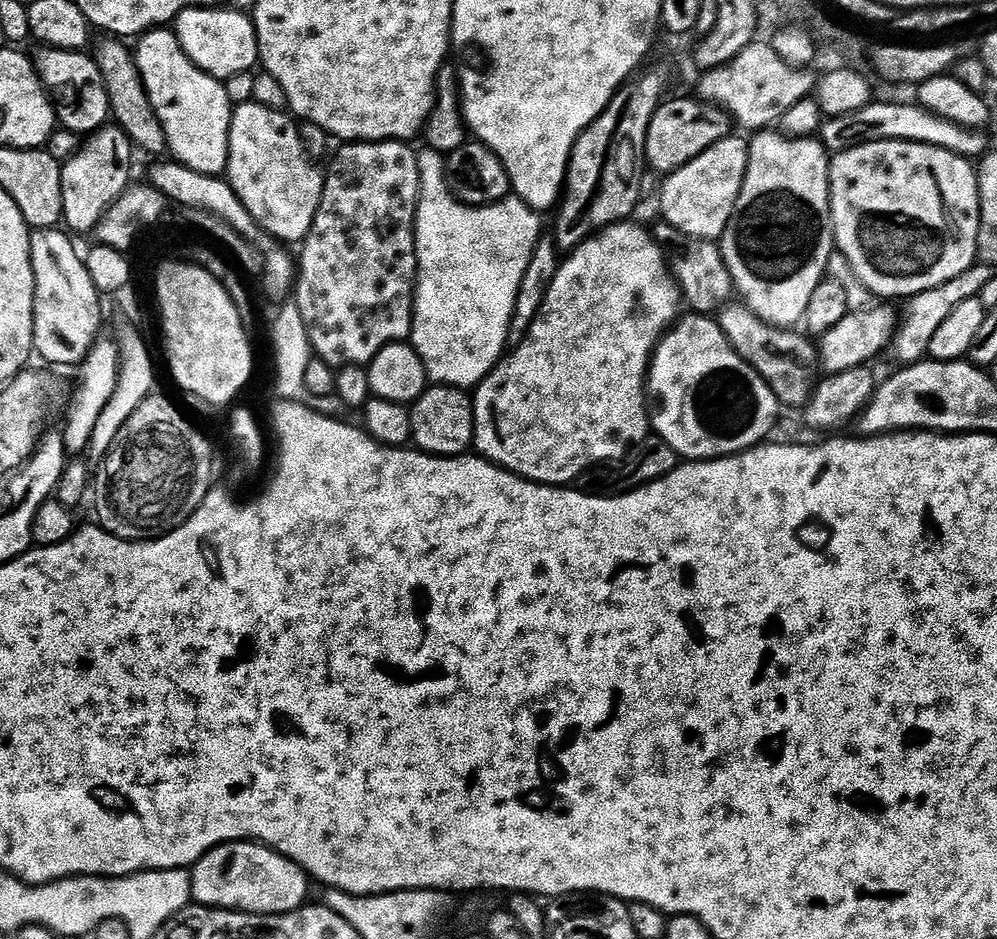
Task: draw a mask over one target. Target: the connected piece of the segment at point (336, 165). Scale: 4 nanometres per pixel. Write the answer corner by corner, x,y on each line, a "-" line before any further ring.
362,140
359,142
344,142
339,145
340,149
336,152
336,157
332,160
332,165
326,168
327,175
324,177
324,189
322,190
322,198
320,205
316,211
316,217
312,223
312,229
308,231
308,236
302,241
302,247
298,252
298,279
294,289
294,299
297,302
298,310
301,311
302,322
305,323
306,330
309,334
309,342
312,346
312,351
321,360
325,360
334,370
347,368
349,364
358,364
367,366
371,364
372,359
379,354
388,344
404,342
412,335
412,301
416,299
416,281
418,273
416,271
416,203
420,201
420,158
417,149
412,149
411,143
402,140

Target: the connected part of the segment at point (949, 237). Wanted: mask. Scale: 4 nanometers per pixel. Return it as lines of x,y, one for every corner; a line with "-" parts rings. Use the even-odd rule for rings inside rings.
870,141
835,153
828,169
830,182
836,180
836,196
856,200
856,208
864,208
864,212
872,216
872,224
859,233
866,248
876,244
876,240
872,240
876,228
880,228
880,236
884,236
884,228
900,228
900,224
904,224
904,232
908,232
908,224
912,224
912,240
900,240
900,236
896,236
896,244
888,240
888,248
912,252
912,244
916,244
916,248
920,248
924,274
928,274
928,252
932,252
932,248
936,248
937,266
949,277
958,276
977,263
980,178
971,159
914,141
-
884,216
892,216
892,222
884,220

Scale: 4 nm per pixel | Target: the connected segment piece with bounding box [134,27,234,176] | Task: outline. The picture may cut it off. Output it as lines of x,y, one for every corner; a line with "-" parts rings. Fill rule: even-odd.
167,27
153,28
151,32
139,37
140,49
135,49
134,57
141,82
145,86
150,106
157,116
161,128
165,132
167,151
173,156
175,163
185,164
190,170
207,176
220,176
228,170
228,143
230,142
230,126
234,105
226,94
223,83
210,74
206,74
180,48
175,31

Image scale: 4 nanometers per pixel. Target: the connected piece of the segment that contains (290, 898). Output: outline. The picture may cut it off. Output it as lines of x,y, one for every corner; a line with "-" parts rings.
233,842
212,848
191,869
192,900
217,910
278,916
305,907
310,877
300,865
255,842

